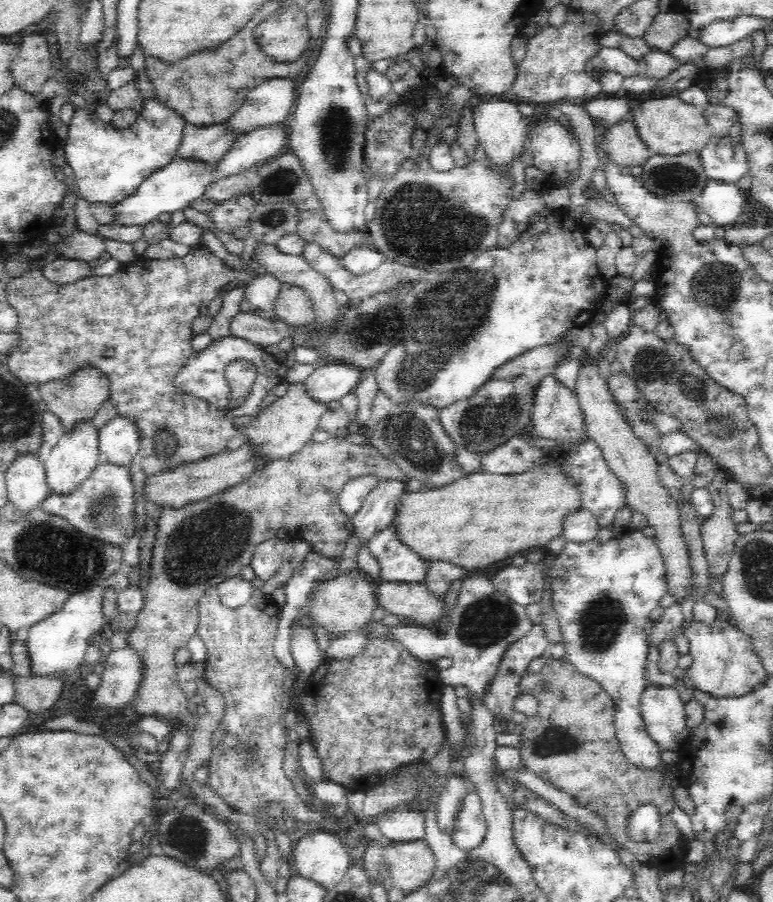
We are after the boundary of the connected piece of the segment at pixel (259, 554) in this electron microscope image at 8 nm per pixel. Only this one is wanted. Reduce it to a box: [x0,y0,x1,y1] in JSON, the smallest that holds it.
[250,536,288,582]

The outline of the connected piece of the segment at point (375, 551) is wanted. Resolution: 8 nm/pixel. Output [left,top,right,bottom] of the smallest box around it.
[368,526,429,584]

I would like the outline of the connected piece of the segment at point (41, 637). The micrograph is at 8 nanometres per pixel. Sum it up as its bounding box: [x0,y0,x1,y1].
[26,585,106,679]

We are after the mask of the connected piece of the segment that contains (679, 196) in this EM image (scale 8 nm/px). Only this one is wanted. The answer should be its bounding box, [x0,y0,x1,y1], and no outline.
[639,152,707,203]

